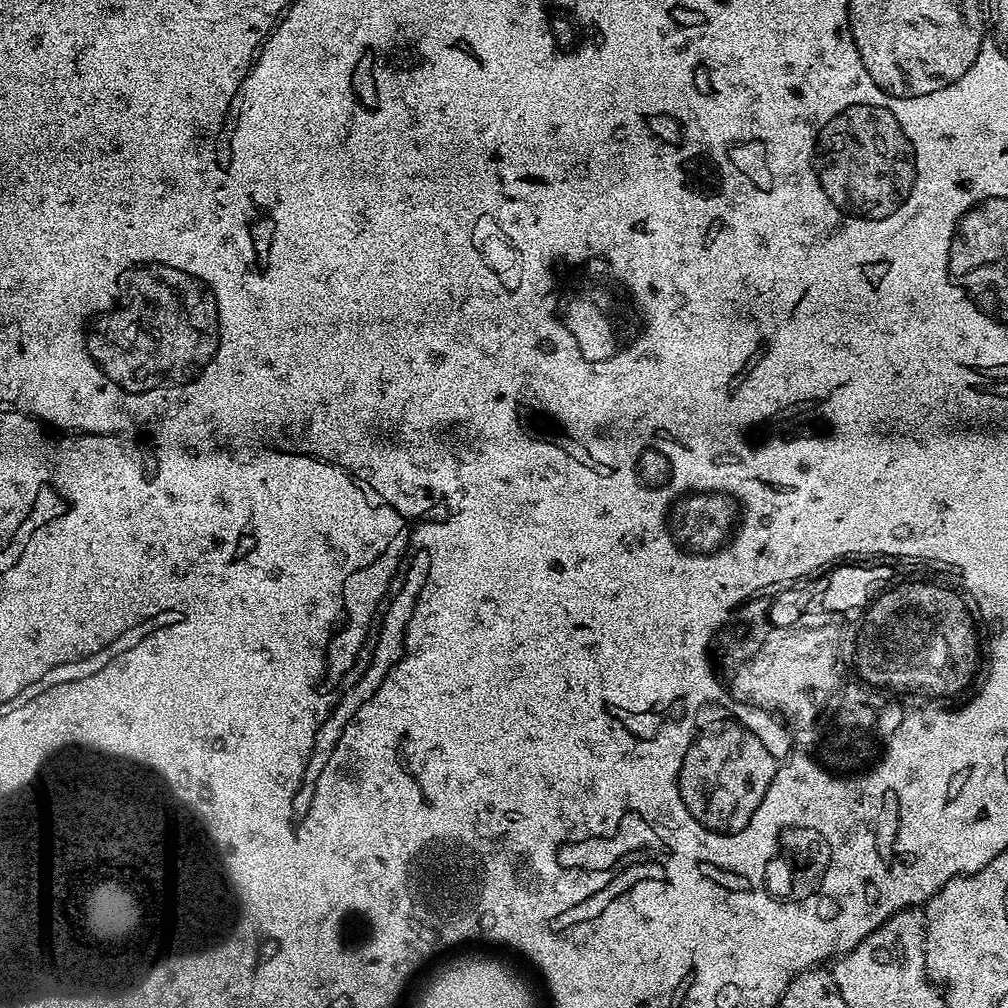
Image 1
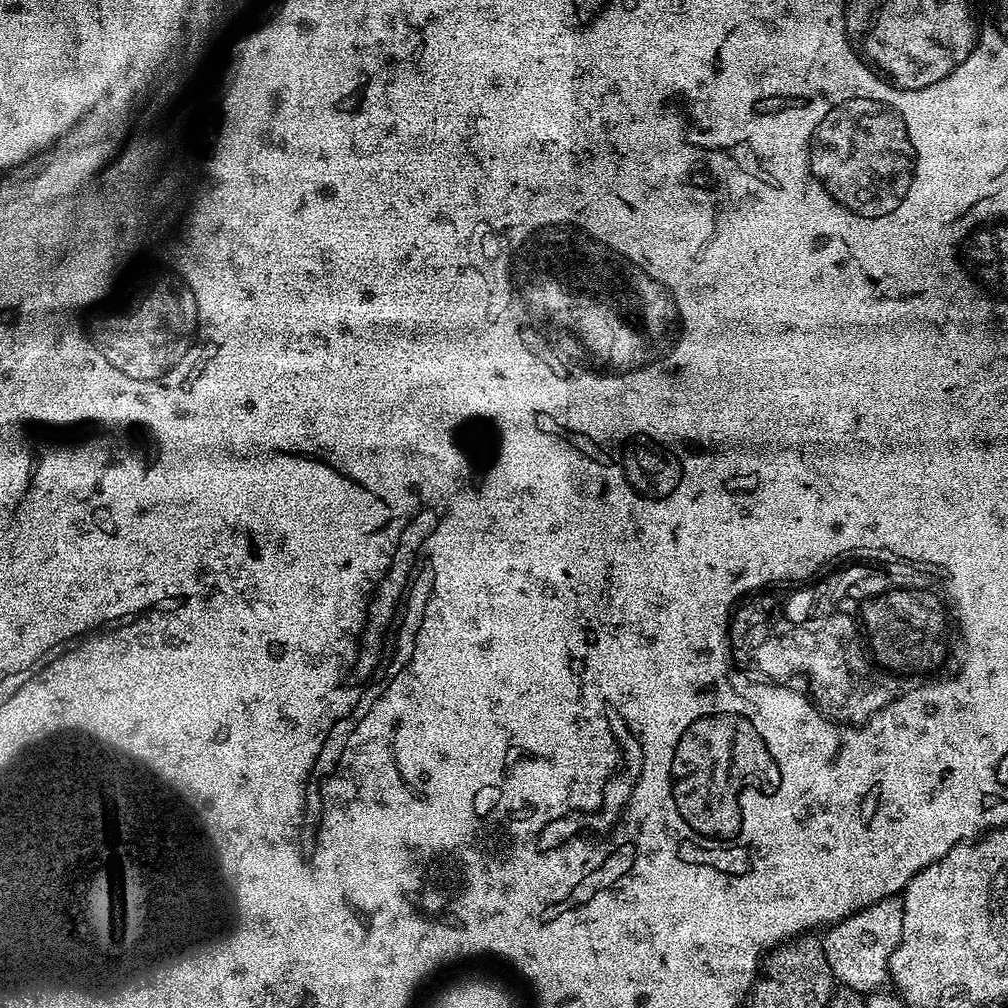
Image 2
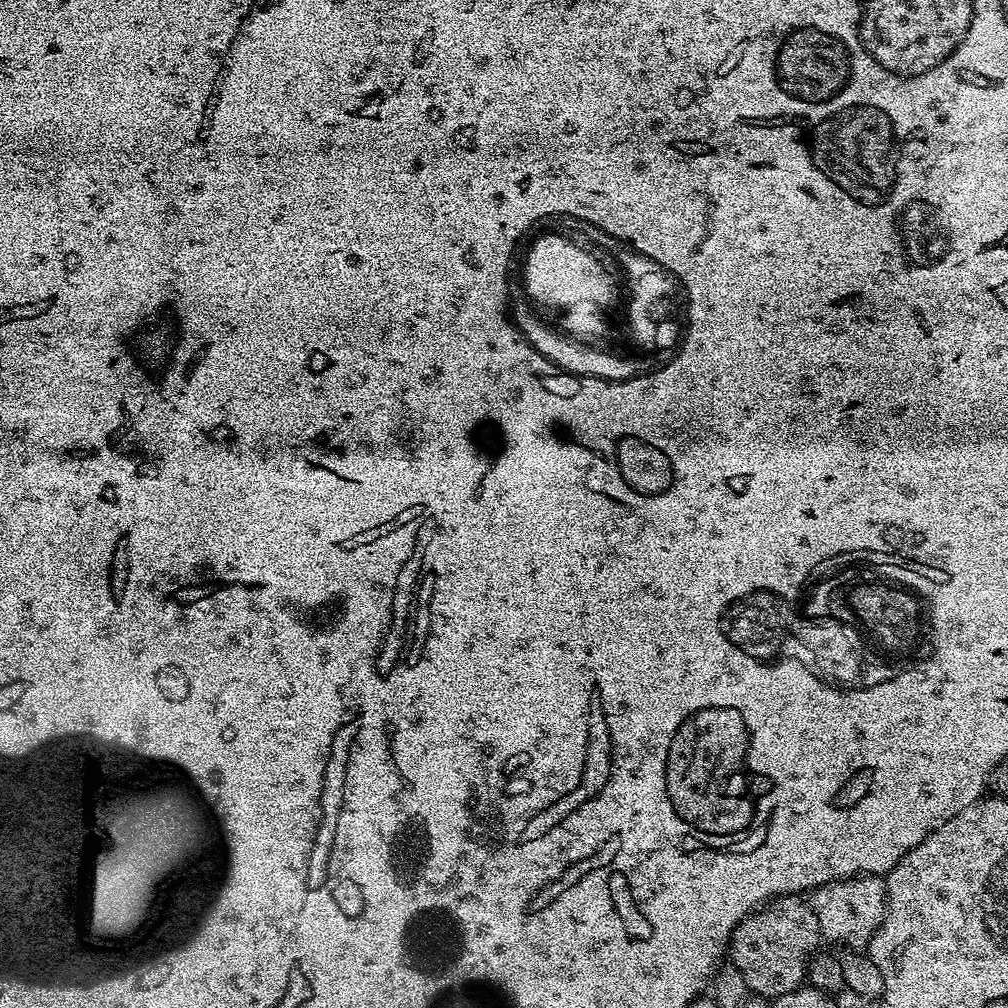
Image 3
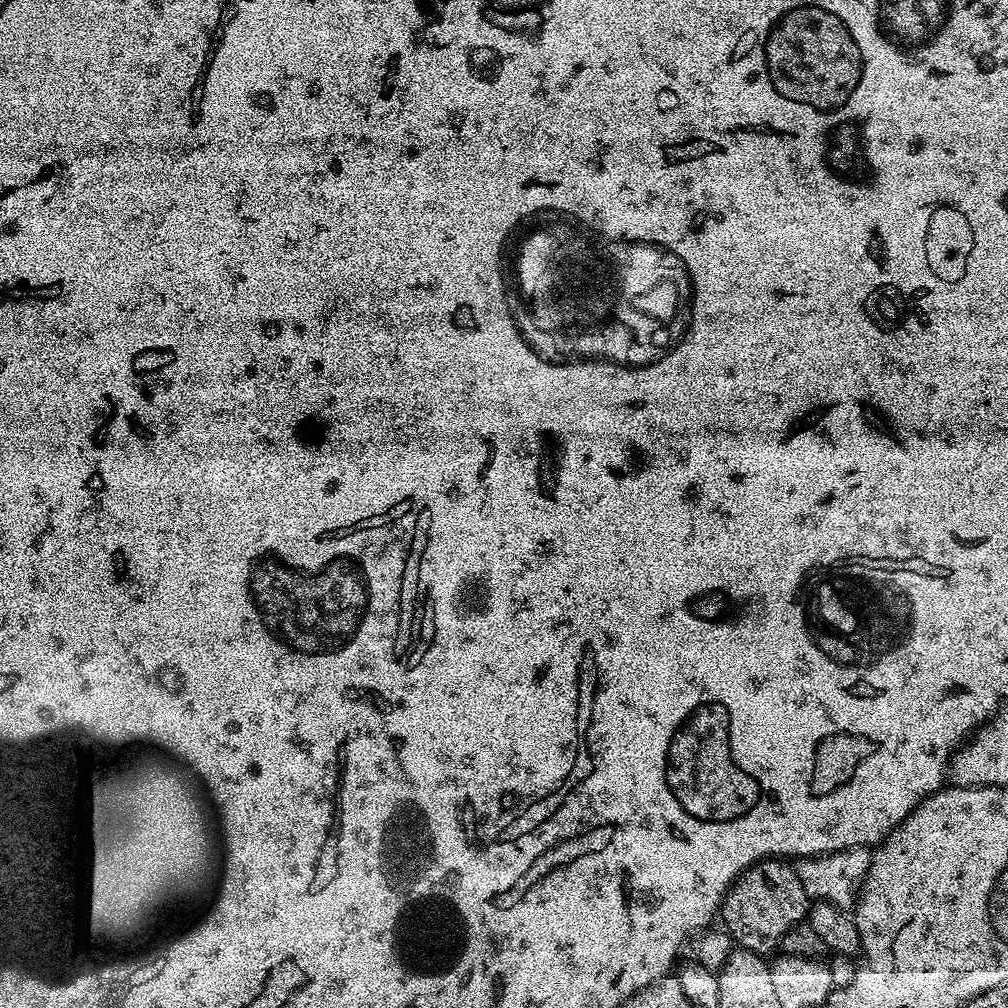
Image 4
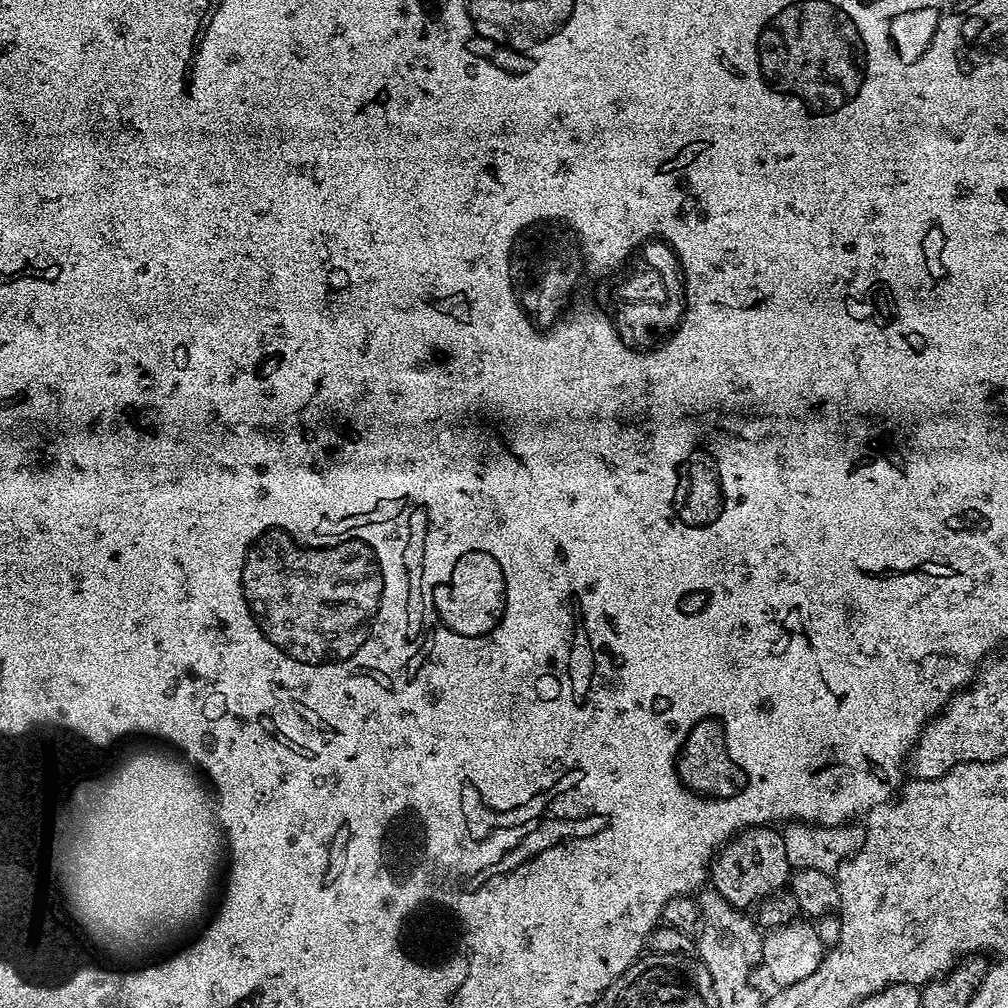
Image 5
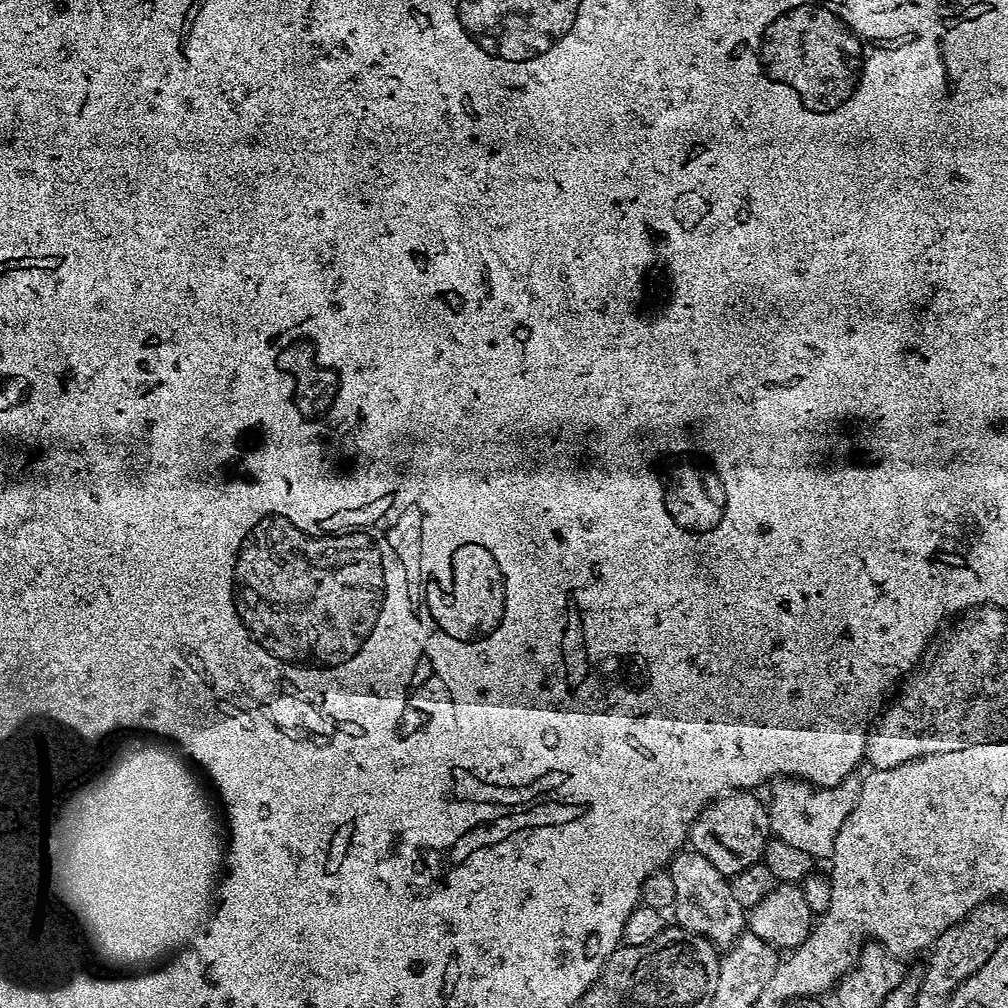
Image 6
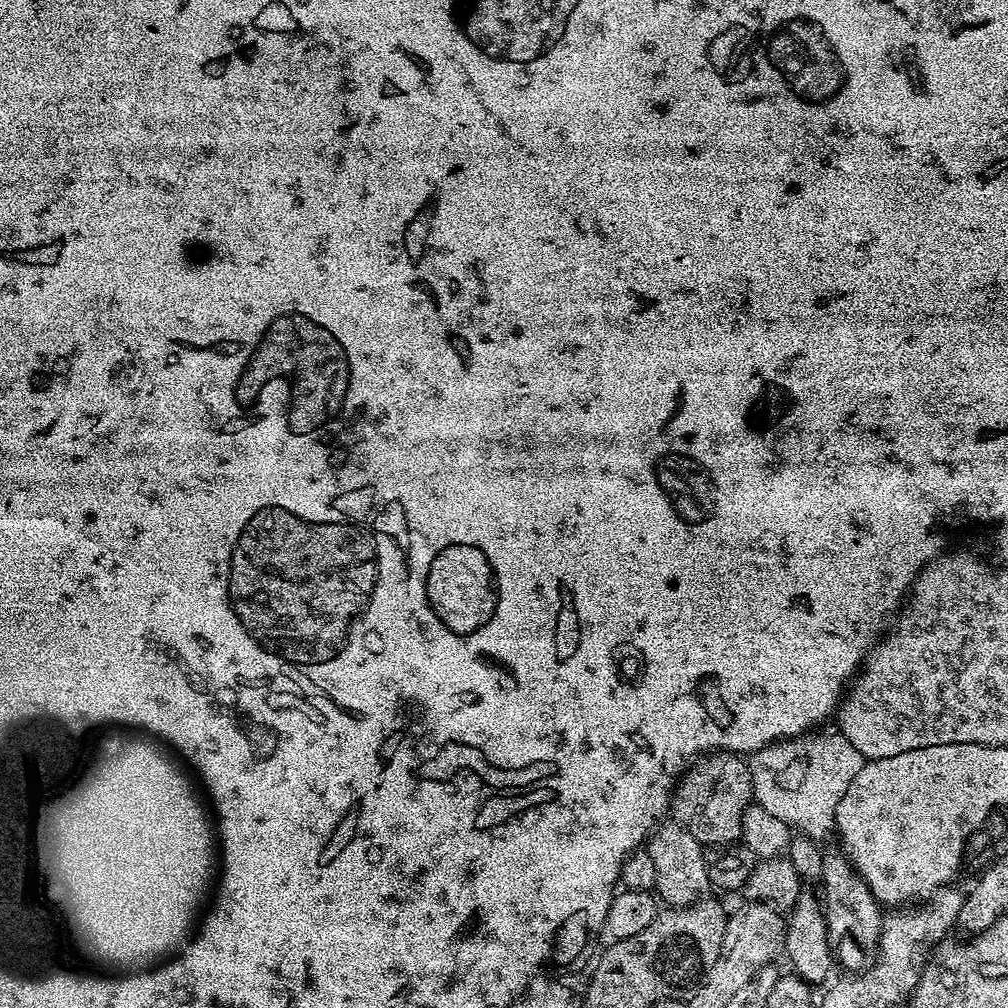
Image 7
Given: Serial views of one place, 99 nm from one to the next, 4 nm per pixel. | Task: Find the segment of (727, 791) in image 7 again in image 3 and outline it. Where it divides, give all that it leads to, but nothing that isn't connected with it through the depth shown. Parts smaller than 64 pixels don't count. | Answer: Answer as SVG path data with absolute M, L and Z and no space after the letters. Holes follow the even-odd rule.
M803 895L778 896L767 906L761 907L755 914L745 918L732 931L730 941L730 960L744 976L749 993L757 997L775 1001L777 996L785 996L795 992L805 983L808 965L817 955L816 947L822 944L818 914L814 914L811 903Z

